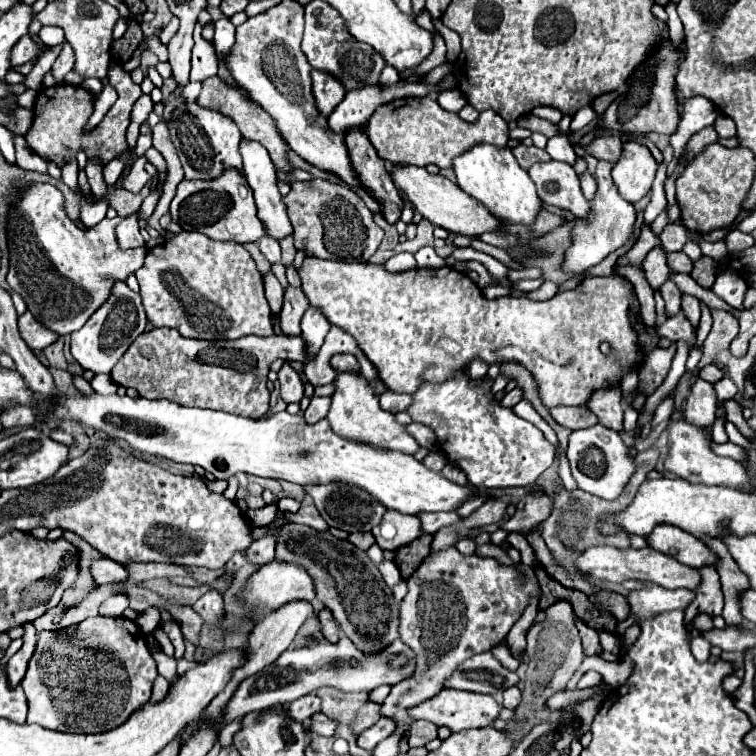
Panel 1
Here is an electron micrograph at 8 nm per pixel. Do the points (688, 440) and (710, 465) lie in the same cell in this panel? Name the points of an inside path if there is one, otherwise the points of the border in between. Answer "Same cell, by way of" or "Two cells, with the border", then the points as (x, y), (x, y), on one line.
Same cell, by way of (700, 452)

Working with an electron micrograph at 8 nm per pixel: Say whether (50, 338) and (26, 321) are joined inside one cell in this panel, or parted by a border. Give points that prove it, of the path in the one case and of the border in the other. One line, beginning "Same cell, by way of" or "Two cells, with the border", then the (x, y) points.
Same cell, by way of (30, 330)

